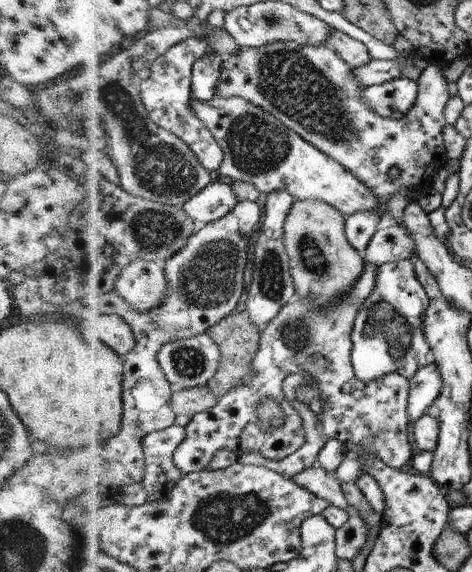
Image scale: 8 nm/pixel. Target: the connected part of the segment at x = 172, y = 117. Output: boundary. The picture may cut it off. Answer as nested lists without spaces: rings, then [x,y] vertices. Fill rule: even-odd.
[[[205,36],[185,40],[173,46],[163,56],[159,56],[150,68],[151,76],[139,84],[152,120],[183,138],[199,156],[203,165],[209,171],[215,172],[222,168],[226,160],[225,150],[220,146],[220,142],[217,141],[208,125],[196,114],[192,104],[194,68],[213,52],[215,50]]]

